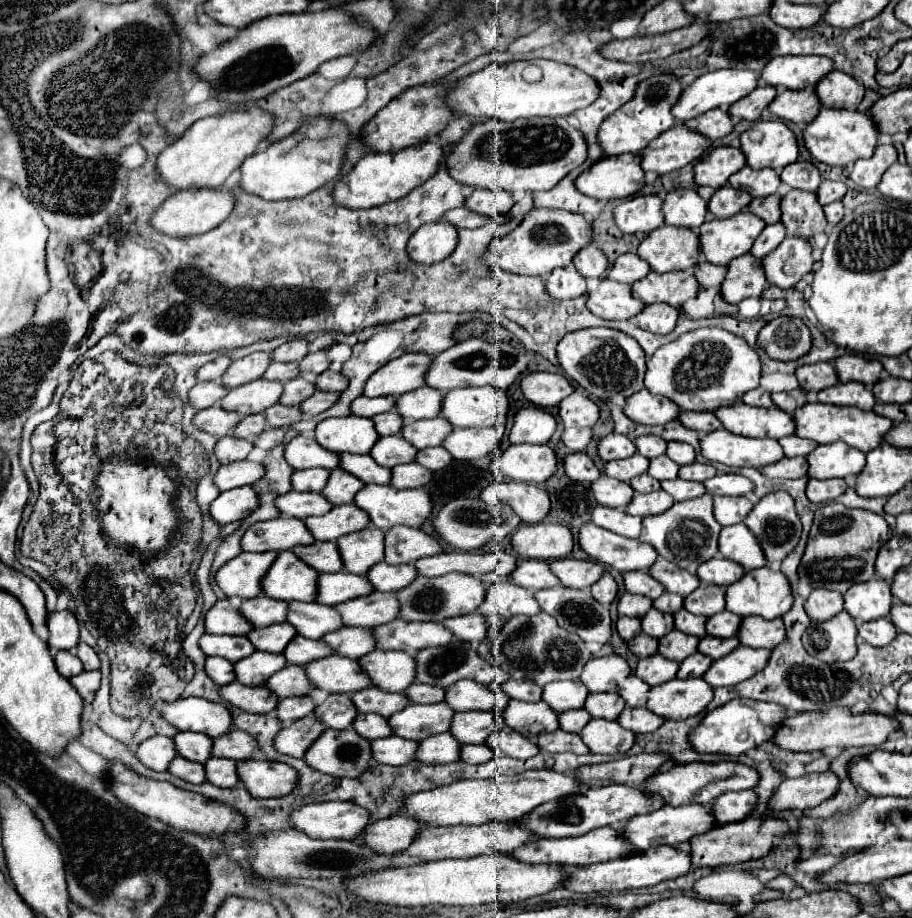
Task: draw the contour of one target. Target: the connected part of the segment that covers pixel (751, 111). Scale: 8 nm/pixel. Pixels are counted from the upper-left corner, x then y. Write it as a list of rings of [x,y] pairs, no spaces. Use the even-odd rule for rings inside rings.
[[[760,84],[758,88],[754,88],[754,92],[730,104],[728,114],[738,120],[760,120],[762,108],[766,108],[766,104],[774,100],[774,96],[776,96],[776,88],[766,88],[766,84]]]

